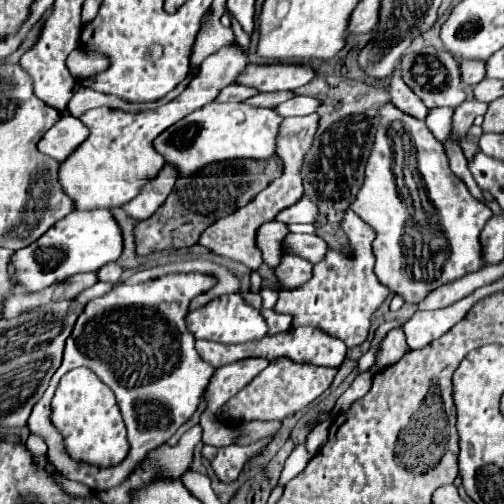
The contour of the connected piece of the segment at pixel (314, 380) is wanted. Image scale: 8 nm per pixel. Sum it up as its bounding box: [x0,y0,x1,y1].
[220,357,338,421]

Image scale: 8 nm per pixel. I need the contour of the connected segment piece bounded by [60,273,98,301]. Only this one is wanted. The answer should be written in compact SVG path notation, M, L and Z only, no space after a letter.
M78 273L78 275L72 275L72 277L66 279L66 283L64 283L64 291L62 291L60 299L72 301L72 299L76 299L84 289L92 287L96 281L98 281L96 273Z

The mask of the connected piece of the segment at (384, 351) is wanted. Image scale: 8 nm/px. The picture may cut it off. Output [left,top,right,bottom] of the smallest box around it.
[374,327,408,369]

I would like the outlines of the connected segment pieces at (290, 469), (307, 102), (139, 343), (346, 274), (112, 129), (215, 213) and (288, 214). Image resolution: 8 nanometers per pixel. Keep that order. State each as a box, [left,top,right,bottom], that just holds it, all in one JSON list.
[[278,443,312,485],[274,97,320,117],[28,273,214,491],[274,209,390,347],[60,47,246,211],[134,155,282,255],[274,197,318,223]]

